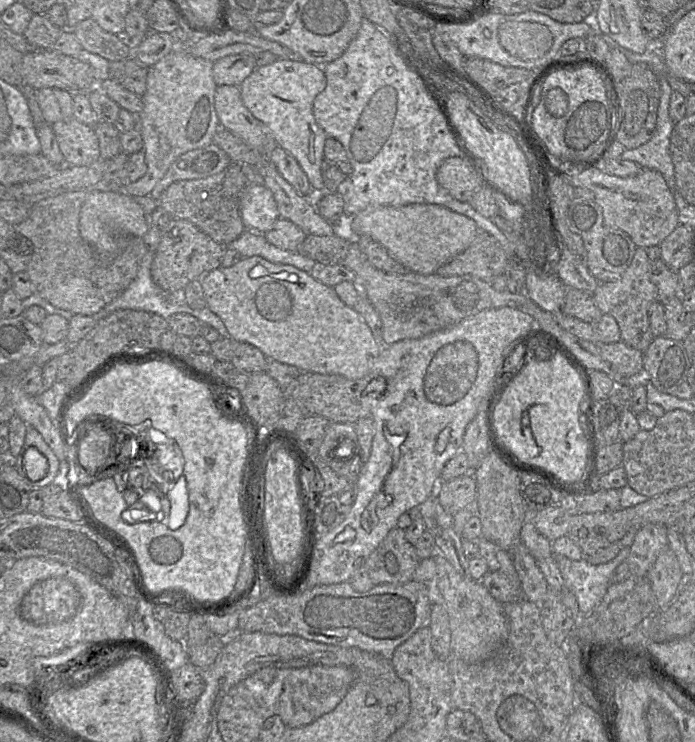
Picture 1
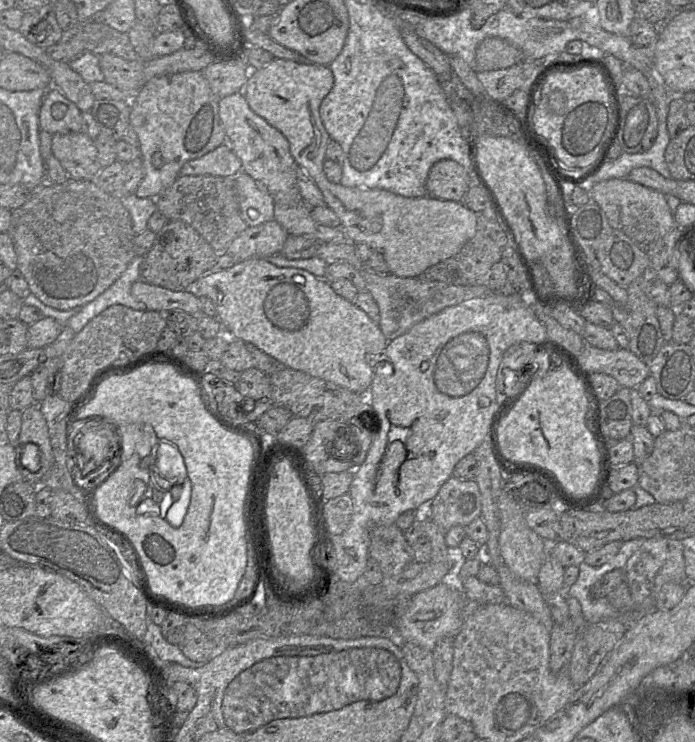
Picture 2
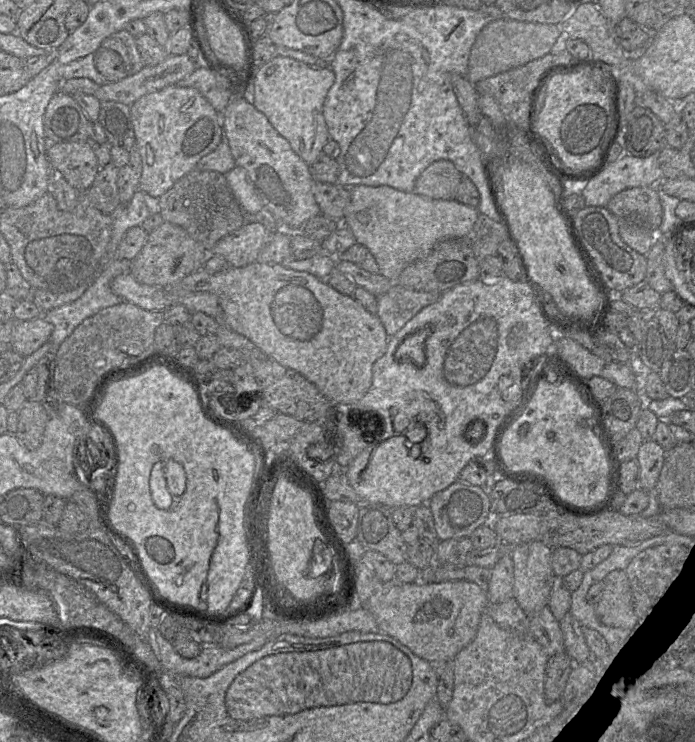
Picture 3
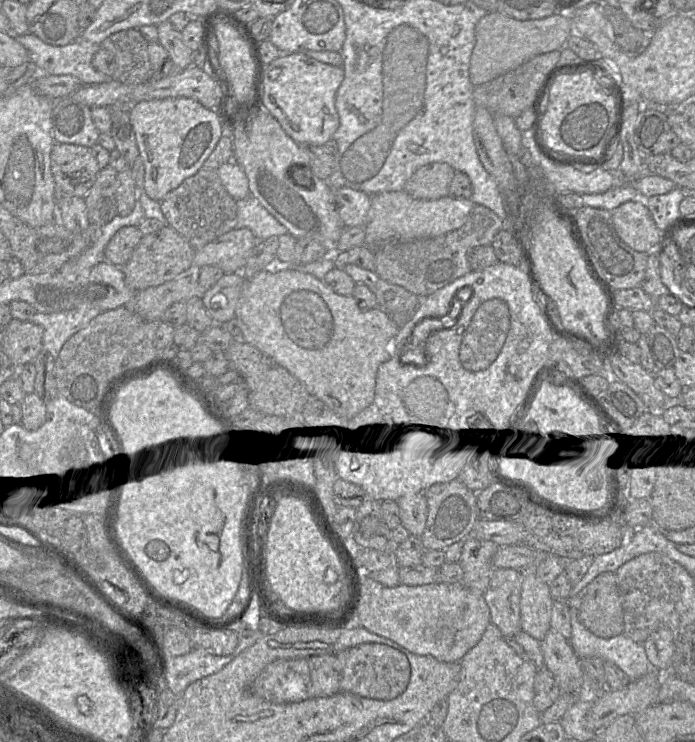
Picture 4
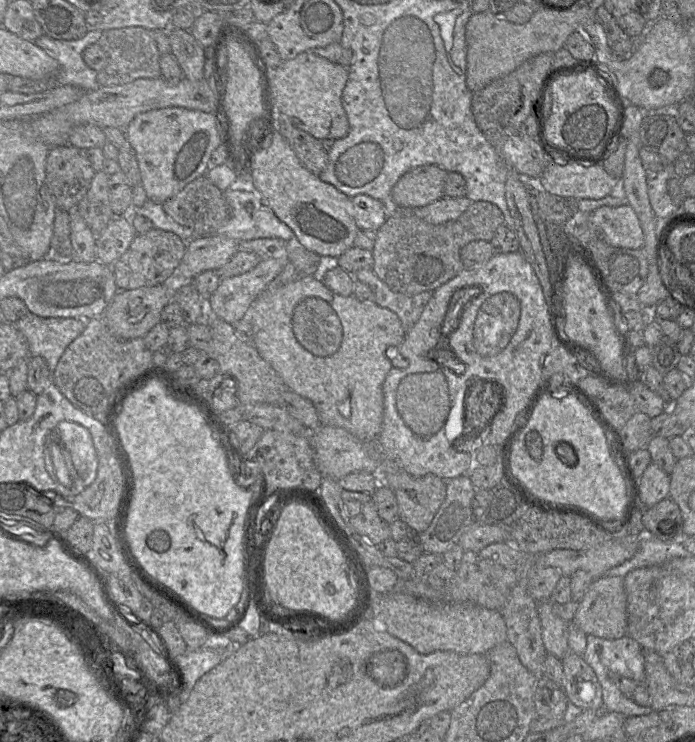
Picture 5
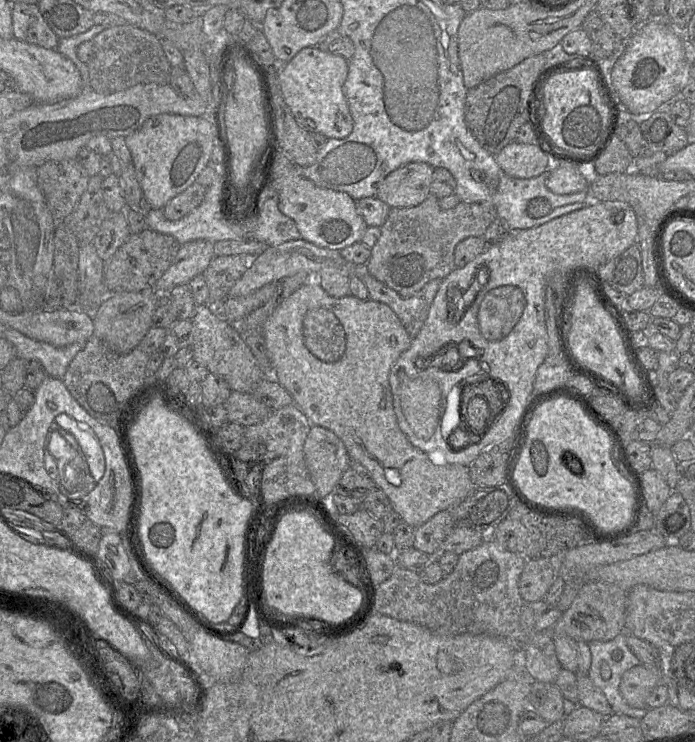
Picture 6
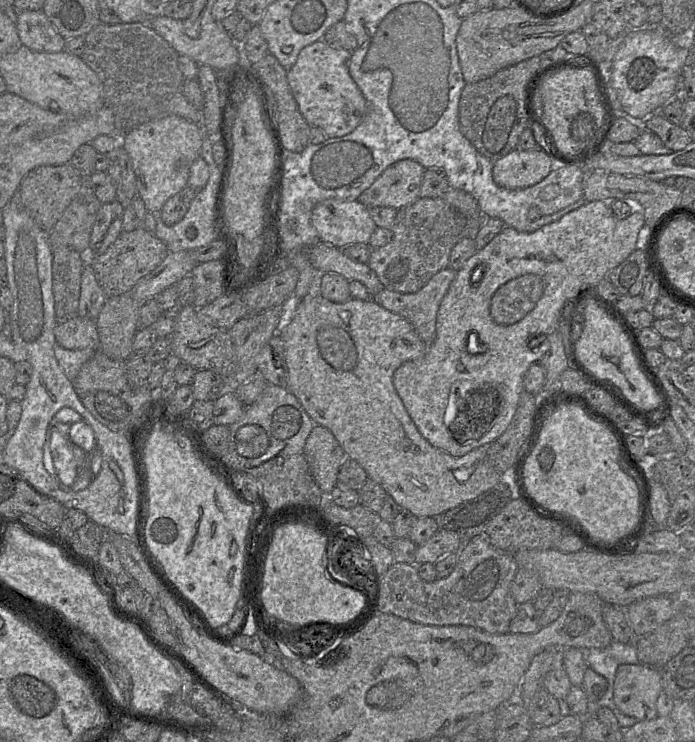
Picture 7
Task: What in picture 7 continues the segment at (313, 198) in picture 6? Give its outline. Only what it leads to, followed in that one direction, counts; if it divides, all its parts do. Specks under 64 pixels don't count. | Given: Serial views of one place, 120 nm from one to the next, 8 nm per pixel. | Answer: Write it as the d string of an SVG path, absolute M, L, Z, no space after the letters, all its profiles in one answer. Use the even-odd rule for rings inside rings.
M328 198L320 201L312 210L311 221L321 242L340 249L352 244L368 244L377 227L368 211L368 207L359 200Z

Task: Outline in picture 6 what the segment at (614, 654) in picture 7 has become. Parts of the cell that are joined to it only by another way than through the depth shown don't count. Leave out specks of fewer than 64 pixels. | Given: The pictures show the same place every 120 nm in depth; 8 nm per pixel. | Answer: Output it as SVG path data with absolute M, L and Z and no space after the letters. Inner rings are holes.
M621 633L607 642L591 641L588 645L591 653L588 676L606 697L613 714L626 715L641 720L650 708L637 709L629 706L619 690L623 674L641 664L628 647L625 633ZM616 650L621 650L623 653L619 661L615 661L612 657Z

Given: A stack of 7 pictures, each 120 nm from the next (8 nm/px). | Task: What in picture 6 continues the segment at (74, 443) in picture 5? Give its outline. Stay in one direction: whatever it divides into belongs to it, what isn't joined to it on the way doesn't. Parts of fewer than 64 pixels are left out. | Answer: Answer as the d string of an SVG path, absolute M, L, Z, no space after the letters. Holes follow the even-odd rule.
M60 414L55 418L55 428L74 436L85 456L93 479L98 482L105 471L105 458L94 431L86 423L78 422L67 414Z

